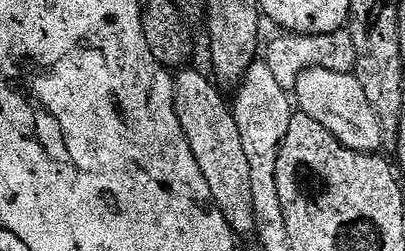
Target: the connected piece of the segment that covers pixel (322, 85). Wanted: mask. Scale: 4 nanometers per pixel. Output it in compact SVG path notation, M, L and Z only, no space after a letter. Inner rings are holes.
M327 68L305 70L297 80L295 102L300 113L311 116L311 120L319 120L319 124L323 124L323 128L327 128L327 132L331 132L331 136L338 138L348 150L377 152L383 146L377 114L356 73L331 72Z

